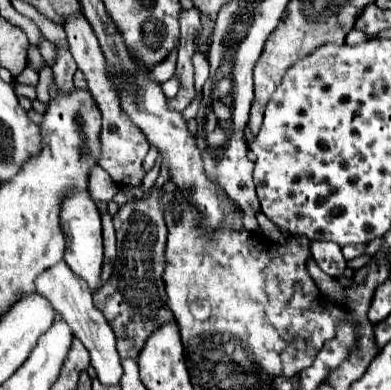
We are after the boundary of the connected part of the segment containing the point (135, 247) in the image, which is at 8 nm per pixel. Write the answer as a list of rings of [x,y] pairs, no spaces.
[[[160,190],[154,192],[148,200],[136,200],[124,204],[118,214],[112,218],[118,238],[118,258],[114,264],[114,274],[110,280],[94,294],[94,306],[106,316],[118,338],[118,354],[120,358],[138,360],[140,350],[146,340],[154,334],[154,330],[172,322],[174,314],[170,314],[166,306],[166,290],[162,282],[164,272],[164,250],[168,228],[164,222],[164,210],[174,202],[174,194],[164,194],[160,198]]]

